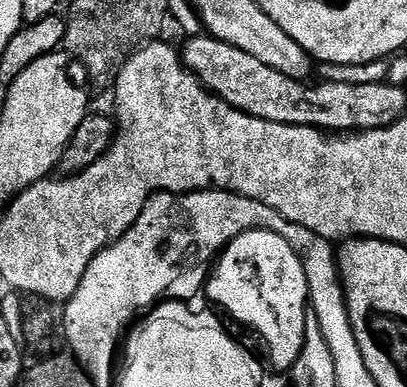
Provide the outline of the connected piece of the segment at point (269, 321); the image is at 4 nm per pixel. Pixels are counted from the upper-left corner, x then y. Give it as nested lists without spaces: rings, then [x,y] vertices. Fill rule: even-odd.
[[[249,229],[233,239],[222,251],[213,269],[217,276],[211,284],[211,296],[219,300],[217,308],[225,312],[233,311],[239,318],[255,324],[263,332],[261,342],[267,348],[268,363],[278,370],[298,364],[305,346],[305,326],[309,319],[309,287],[305,266],[287,240],[273,231]]]

